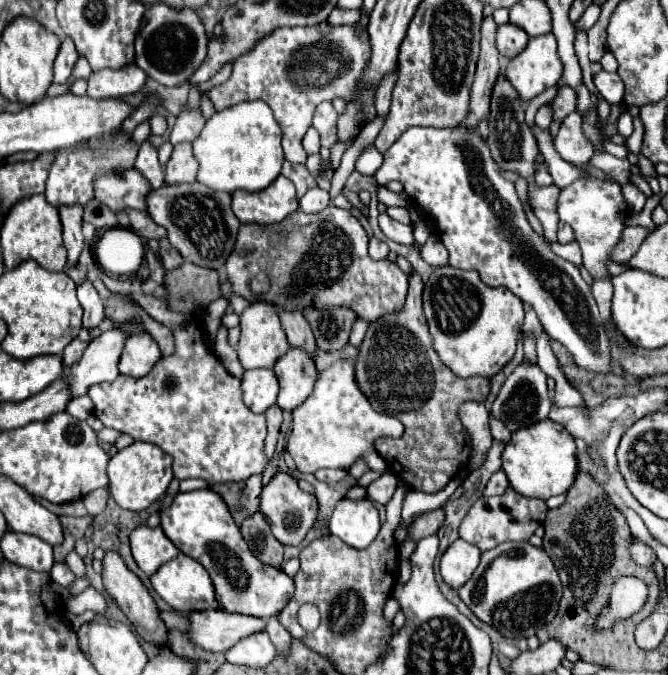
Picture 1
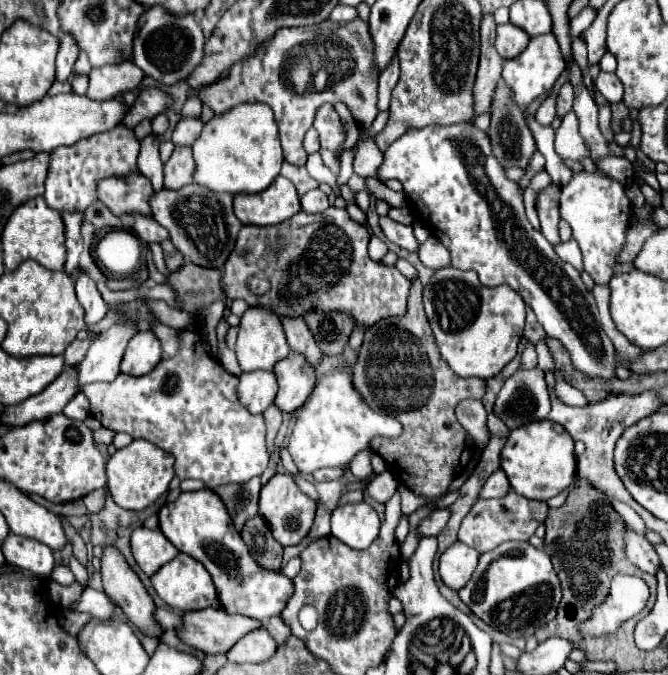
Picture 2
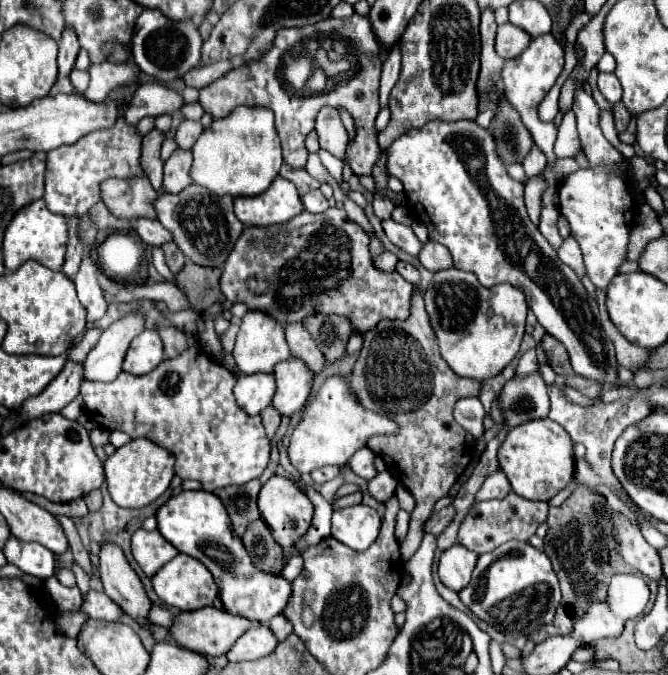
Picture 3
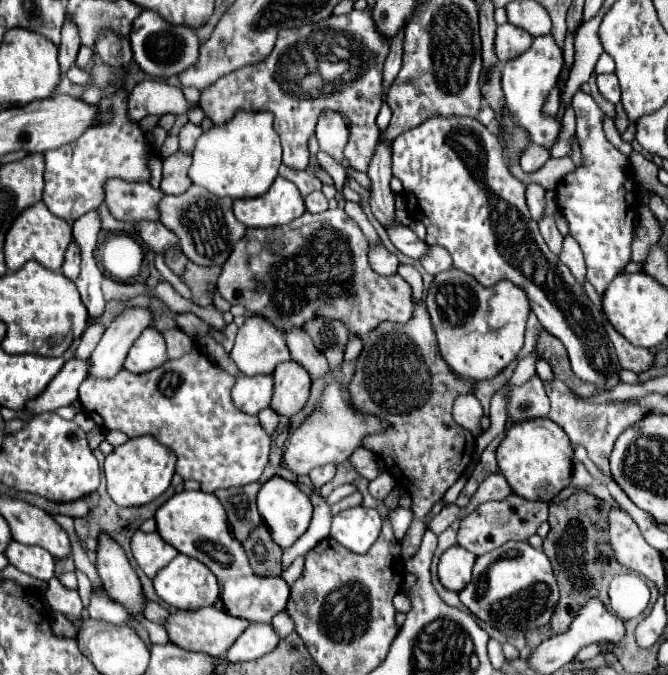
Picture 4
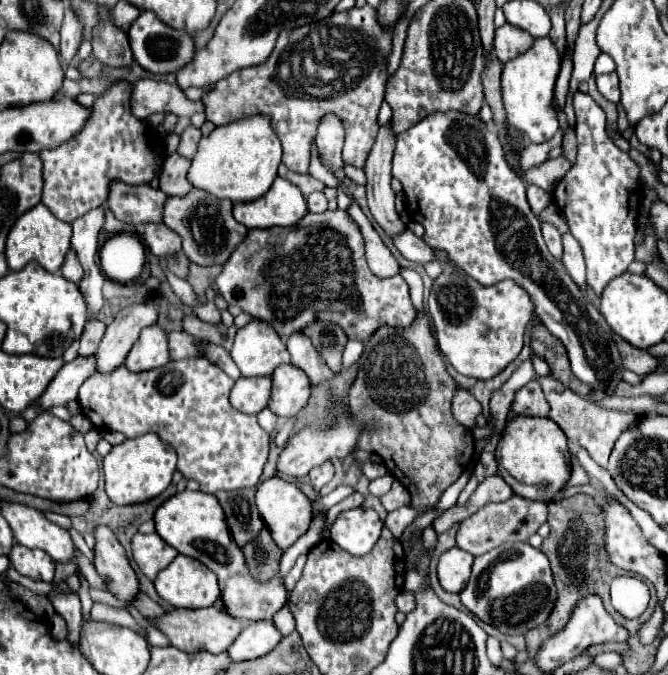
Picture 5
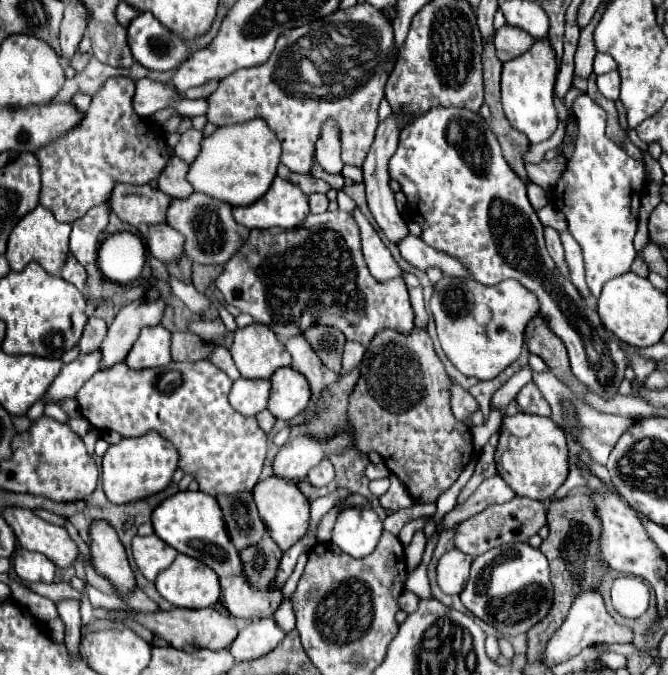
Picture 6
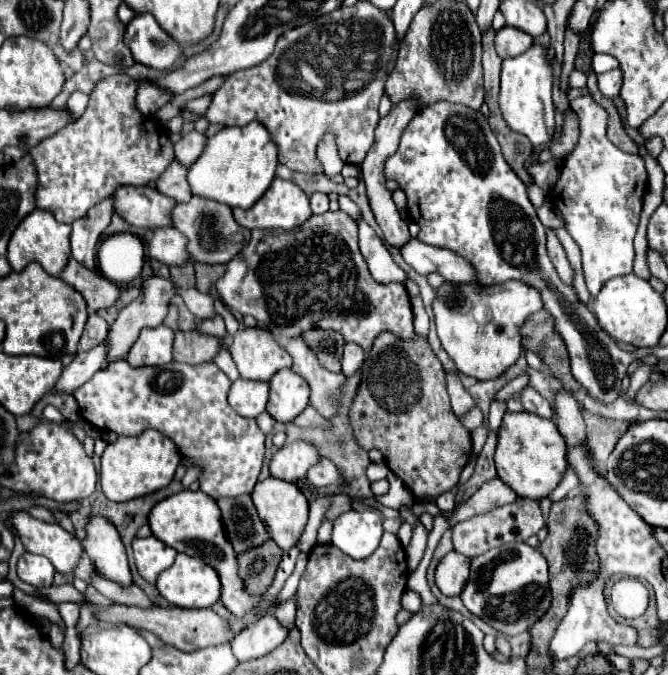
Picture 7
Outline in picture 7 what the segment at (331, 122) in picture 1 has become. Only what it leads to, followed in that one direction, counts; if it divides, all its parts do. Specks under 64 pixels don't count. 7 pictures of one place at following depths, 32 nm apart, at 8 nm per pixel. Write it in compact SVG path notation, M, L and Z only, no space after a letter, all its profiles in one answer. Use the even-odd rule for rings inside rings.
M326 132L324 138L318 144L318 160L320 160L326 176L340 174L340 170L344 166L344 162L340 160L340 154L338 154L336 140L334 140L334 136L330 132Z

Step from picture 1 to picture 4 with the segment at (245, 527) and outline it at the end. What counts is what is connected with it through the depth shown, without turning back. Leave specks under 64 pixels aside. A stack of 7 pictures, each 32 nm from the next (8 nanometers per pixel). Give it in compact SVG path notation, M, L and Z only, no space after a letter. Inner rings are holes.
M260 522L248 534L248 538L242 542L242 546L248 552L250 564L252 564L256 574L280 576L280 572L282 572L282 566L280 566L282 548L272 540L270 530L266 528L264 522Z

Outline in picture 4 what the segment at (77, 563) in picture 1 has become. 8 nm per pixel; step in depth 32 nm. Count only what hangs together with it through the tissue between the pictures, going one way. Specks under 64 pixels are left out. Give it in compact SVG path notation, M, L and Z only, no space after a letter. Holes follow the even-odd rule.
M78 568L74 570L74 574L76 574L76 578L78 578L78 592L80 592L80 598L82 598L84 606L88 606L88 604L90 604L90 592L92 592L92 584L90 584L88 576L86 576L84 572L80 572Z

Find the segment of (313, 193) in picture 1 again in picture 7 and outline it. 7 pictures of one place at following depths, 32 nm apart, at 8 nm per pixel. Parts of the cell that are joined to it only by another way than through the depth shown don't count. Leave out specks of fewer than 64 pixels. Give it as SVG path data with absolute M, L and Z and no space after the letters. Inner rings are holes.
M312 194L310 196L310 208L312 208L312 214L322 214L328 210L328 194Z

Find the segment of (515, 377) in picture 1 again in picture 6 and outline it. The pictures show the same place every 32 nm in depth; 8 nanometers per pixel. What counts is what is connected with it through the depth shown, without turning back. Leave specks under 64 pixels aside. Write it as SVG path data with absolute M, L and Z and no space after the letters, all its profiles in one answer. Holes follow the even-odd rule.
M528 382L518 394L516 394L518 410L524 414L536 414L536 416L550 416L548 402L544 400L542 392L534 382Z

